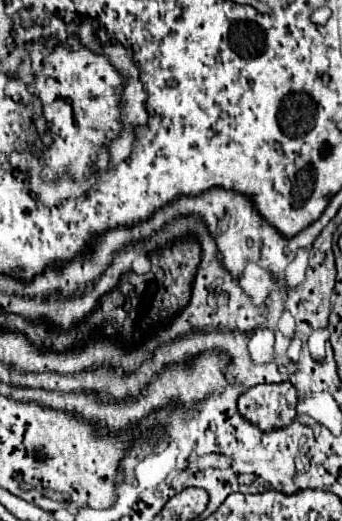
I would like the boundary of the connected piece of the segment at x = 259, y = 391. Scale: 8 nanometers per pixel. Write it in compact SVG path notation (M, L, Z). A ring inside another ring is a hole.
M288 381L262 383L250 387L238 397L240 415L264 433L290 425L290 421L294 421L296 417L296 405L296 387Z

